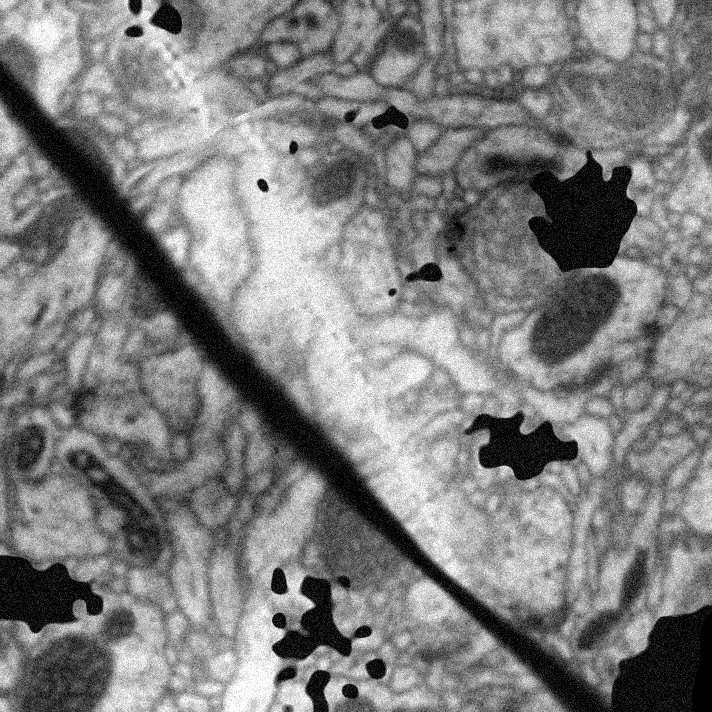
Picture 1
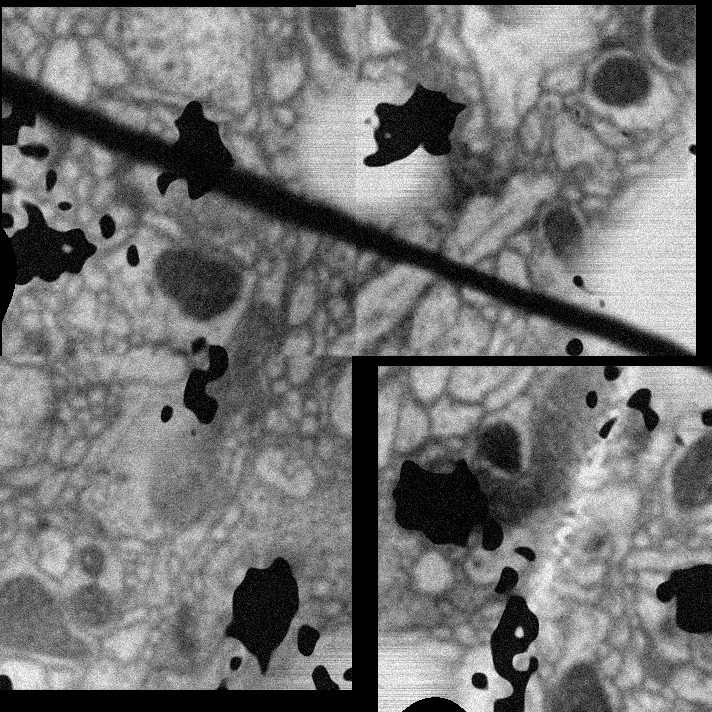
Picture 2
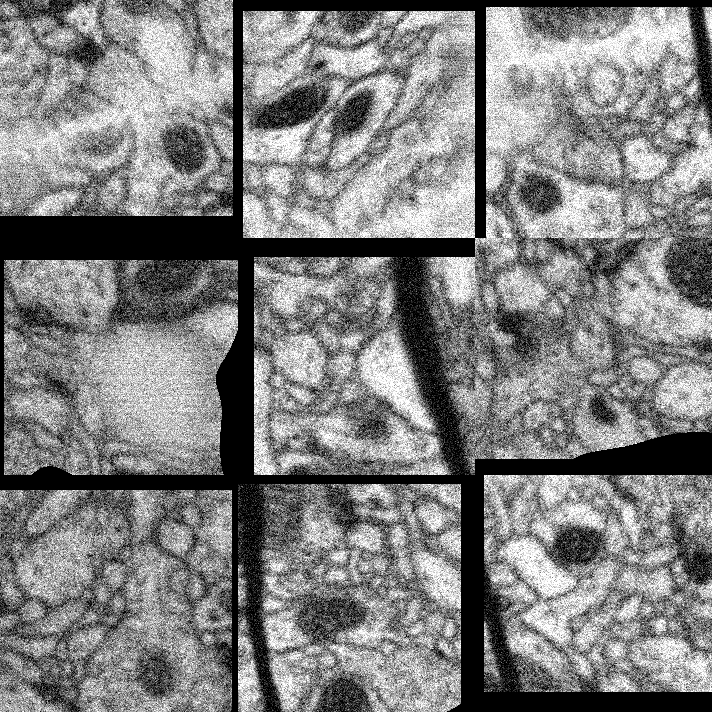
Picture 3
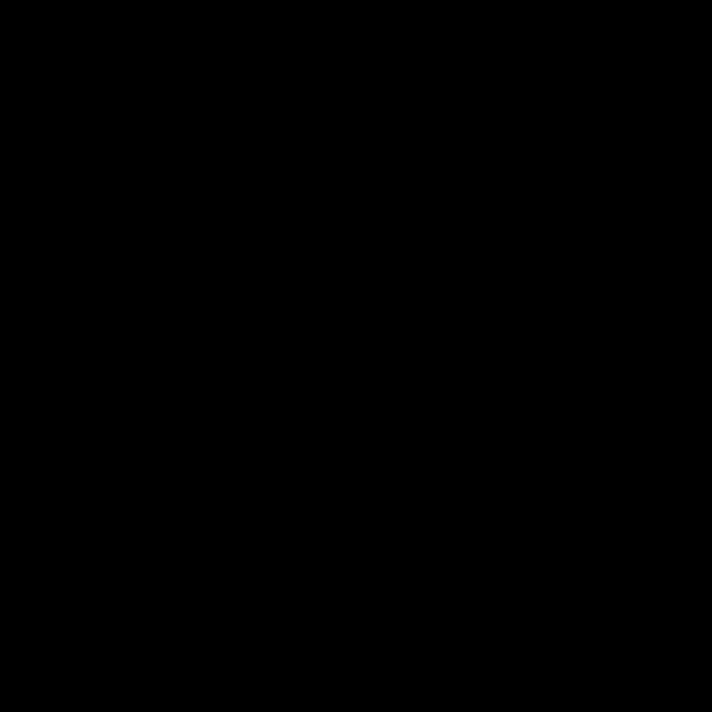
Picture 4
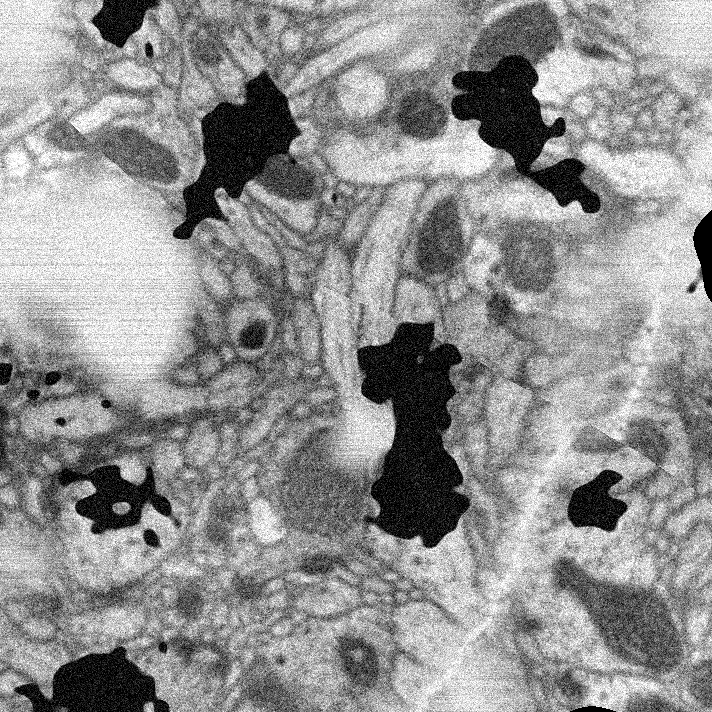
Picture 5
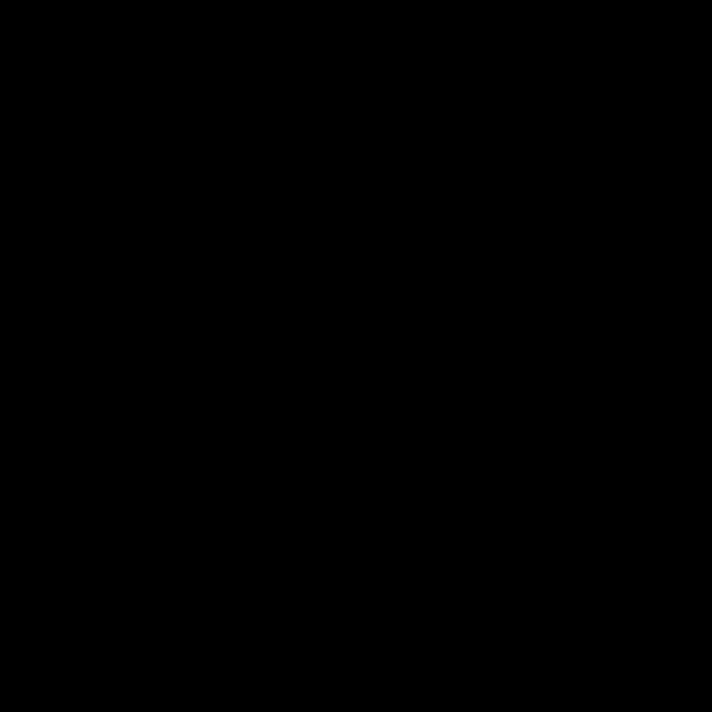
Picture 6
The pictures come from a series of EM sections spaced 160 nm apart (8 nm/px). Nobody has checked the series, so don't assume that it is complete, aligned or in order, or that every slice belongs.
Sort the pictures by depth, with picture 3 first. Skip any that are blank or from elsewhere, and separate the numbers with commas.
3, 5, 1, 2

